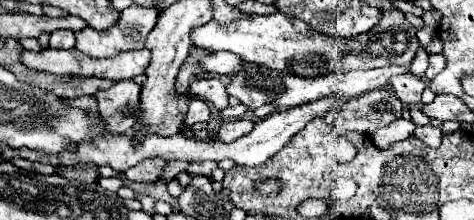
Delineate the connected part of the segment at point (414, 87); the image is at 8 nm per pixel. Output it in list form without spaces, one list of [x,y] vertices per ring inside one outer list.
[[[402,74],[402,76],[392,76],[390,84],[404,106],[408,106],[408,108],[420,106],[420,96],[426,88],[426,80],[416,78],[414,74]]]

